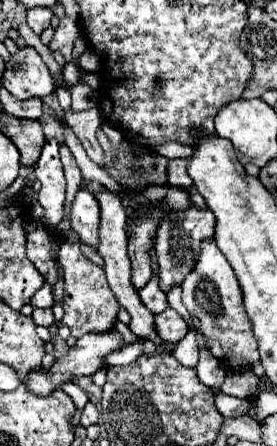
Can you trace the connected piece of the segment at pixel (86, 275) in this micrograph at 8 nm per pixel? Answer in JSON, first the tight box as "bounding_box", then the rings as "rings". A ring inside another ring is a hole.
{"bounding_box":[59,230,119,338],"rings":[[[69,230],[59,246],[59,264],[63,266],[63,278],[65,278],[65,314],[63,324],[71,328],[71,334],[75,338],[81,338],[87,332],[103,332],[113,328],[113,320],[119,312],[119,302],[115,294],[111,294],[111,288],[107,286],[105,272],[93,264],[83,252],[79,236]]]}

